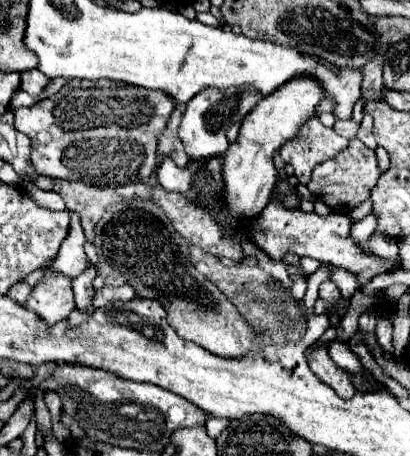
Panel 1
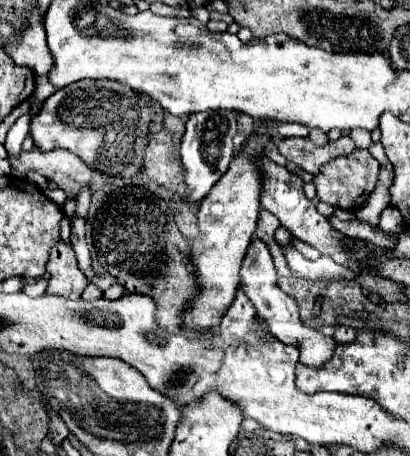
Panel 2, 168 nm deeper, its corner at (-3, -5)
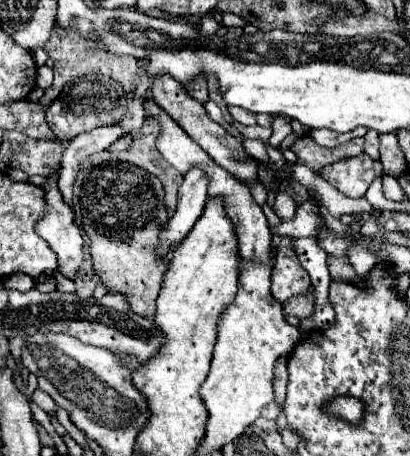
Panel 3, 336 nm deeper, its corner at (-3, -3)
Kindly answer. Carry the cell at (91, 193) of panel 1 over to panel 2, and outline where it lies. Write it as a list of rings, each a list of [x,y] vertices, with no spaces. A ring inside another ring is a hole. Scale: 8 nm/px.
[[[33,148],[31,152],[21,152],[9,162],[21,174],[27,174],[29,170],[43,174],[45,178],[55,182],[57,188],[61,188],[69,198],[79,196],[83,188],[89,188],[91,194],[107,190],[107,180],[67,150],[39,152],[37,148]]]

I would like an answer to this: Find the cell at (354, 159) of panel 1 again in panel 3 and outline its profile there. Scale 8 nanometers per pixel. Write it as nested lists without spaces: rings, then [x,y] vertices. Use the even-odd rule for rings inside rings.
[[[367,154],[345,158],[341,162],[325,166],[319,174],[349,198],[363,198],[371,182],[381,176],[381,162]]]

